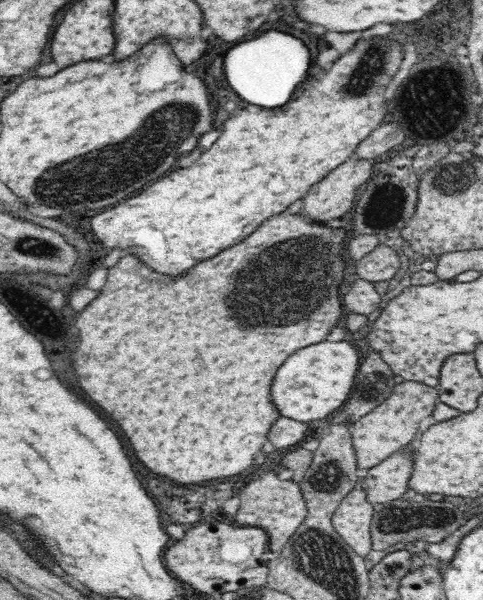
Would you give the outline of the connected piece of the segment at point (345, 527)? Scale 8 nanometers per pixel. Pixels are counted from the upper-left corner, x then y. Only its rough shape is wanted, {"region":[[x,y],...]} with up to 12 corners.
{"region":[[358,486],[332,515],[334,530],[361,556],[371,551],[374,504]]}

